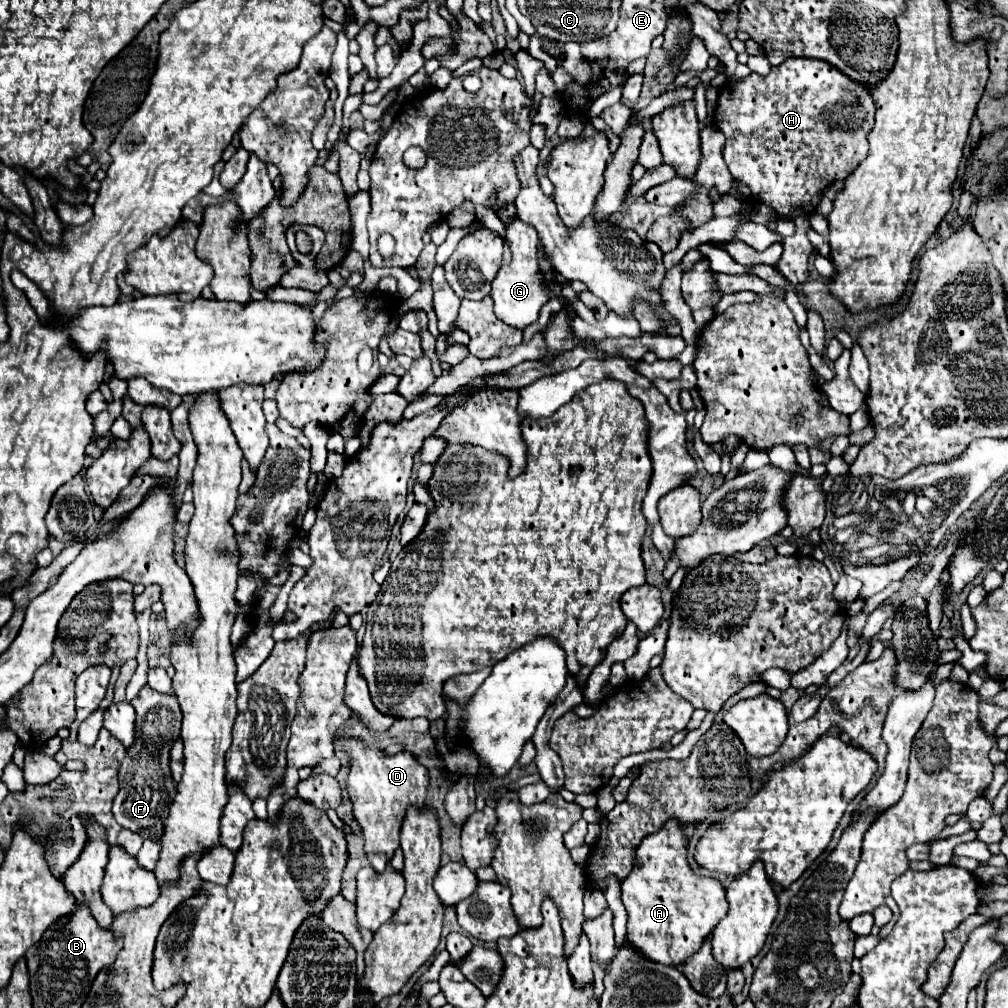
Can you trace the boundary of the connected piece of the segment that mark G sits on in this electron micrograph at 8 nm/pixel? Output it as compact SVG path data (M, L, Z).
M514 220L506 228L508 246L512 250L512 262L510 266L502 266L492 282L492 300L494 300L494 314L508 326L514 326L518 330L524 330L526 326L534 324L538 320L540 308L550 300L550 288L546 280L540 276L538 270L538 236L536 230L522 220Z

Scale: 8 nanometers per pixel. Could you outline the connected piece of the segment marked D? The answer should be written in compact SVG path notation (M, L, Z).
M354 738L336 740L334 744L342 746L352 758L346 790L354 806L354 818L358 820L364 834L364 852L372 868L376 872L384 872L386 864L400 848L400 828L408 806L424 808L430 780L428 770L410 752L398 752L394 756L388 756L382 750L370 748Z

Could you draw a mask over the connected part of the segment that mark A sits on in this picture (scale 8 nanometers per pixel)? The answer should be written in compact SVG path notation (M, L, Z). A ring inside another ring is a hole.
M670 820L660 832L646 836L636 848L636 860L632 874L622 882L622 902L628 912L628 944L640 952L646 960L664 964L664 966L682 966L694 952L700 950L702 942L712 934L718 922L728 912L726 892L714 878L698 878L692 874L688 866L688 850L686 850L686 836L676 820Z

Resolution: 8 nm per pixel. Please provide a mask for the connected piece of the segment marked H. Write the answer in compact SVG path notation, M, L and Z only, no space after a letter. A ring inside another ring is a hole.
M792 58L770 70L768 76L750 74L742 80L726 80L718 88L714 112L716 128L726 136L724 162L734 180L750 188L752 204L774 208L778 218L812 216L828 184L846 180L868 154L868 132L874 128L874 100L868 88L840 76L822 60Z

